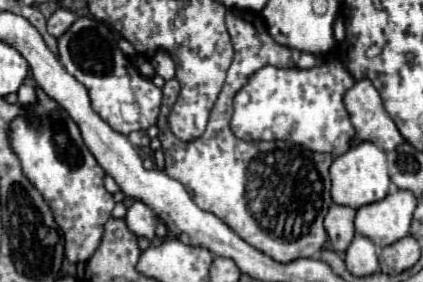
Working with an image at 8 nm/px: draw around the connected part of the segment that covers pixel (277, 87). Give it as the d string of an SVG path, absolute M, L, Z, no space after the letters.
M320 60L310 70L264 66L236 92L230 130L244 142L290 140L312 152L328 152L332 158L338 158L364 142L356 136L348 110L344 108L344 92L348 92L354 82L356 80L340 60Z

